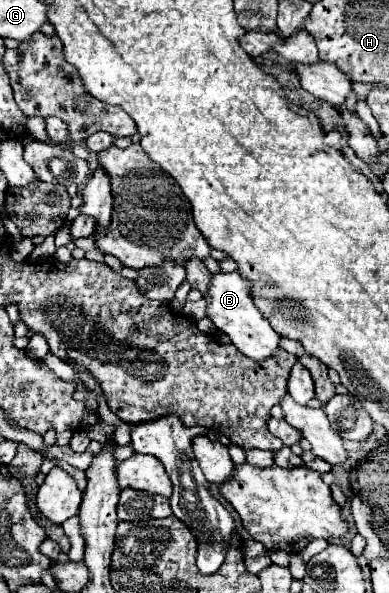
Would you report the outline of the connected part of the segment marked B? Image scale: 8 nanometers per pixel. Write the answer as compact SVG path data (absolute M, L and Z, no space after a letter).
M216 272L212 274L212 280L208 284L208 304L206 304L206 316L214 322L214 326L224 332L232 344L248 358L252 360L266 360L272 356L272 352L278 348L280 336L272 330L268 320L258 312L250 298L250 280L240 278L238 272Z

